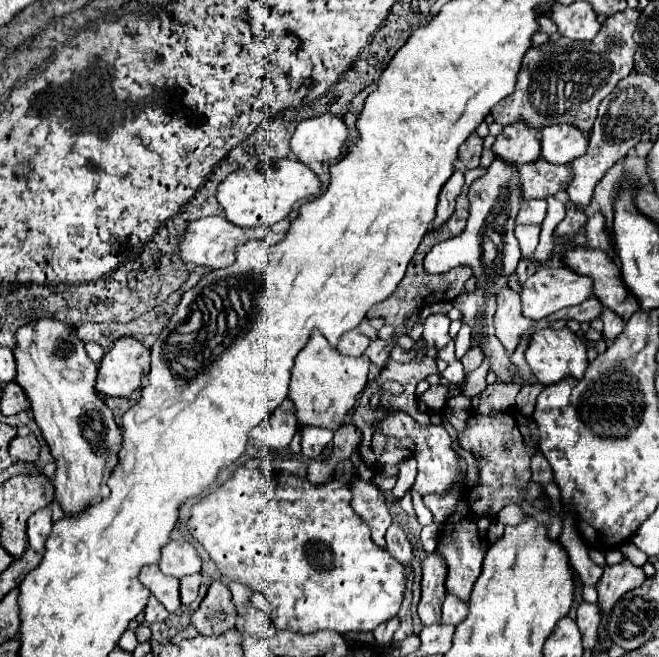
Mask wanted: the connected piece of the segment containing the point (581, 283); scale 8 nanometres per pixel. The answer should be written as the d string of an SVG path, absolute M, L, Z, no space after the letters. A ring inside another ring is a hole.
M542 266L522 286L522 294L520 294L522 314L532 320L542 320L562 308L580 304L580 302L588 300L590 296L592 296L592 280L590 278L576 274L574 270L570 270L566 266Z

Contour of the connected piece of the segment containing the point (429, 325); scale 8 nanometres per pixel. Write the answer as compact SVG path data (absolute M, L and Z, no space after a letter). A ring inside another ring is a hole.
M432 314L424 322L424 334L422 334L422 338L426 342L432 342L432 346L436 350L440 350L448 342L452 342L452 338L448 334L448 326L450 326L450 320L448 320L446 314Z

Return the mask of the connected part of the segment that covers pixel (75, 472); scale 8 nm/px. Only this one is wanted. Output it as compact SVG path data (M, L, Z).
M44 318L38 322L30 322L24 328L18 328L16 332L18 344L14 348L16 356L16 382L24 388L30 404L36 424L42 430L44 440L48 442L52 456L56 458L56 476L54 476L54 488L56 498L60 500L66 514L76 514L84 510L88 504L96 504L108 494L106 480L110 472L116 466L116 454L122 444L120 428L116 426L112 418L112 410L104 404L104 400L98 396L94 388L96 380L96 364L86 356L84 344L78 340L76 330L68 328L66 324L60 324L52 318Z

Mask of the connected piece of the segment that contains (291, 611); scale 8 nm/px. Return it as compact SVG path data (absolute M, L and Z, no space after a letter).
M238 466L234 476L226 480L216 492L202 498L198 504L192 506L192 516L188 520L190 534L208 550L210 558L216 562L222 576L228 580L238 580L246 586L250 586L254 592L262 592L270 606L272 606L272 624L276 630L290 630L300 634L312 634L318 630L336 630L340 634L352 634L352 632L372 632L378 624L388 622L390 618L398 616L398 610L404 600L406 592L406 572L404 566L398 564L384 548L378 548L370 540L370 528L360 520L360 516L350 506L350 480L332 478L326 484L312 486L306 478L296 478L292 474L278 474L278 476L266 476L262 470L248 470L246 466Z

